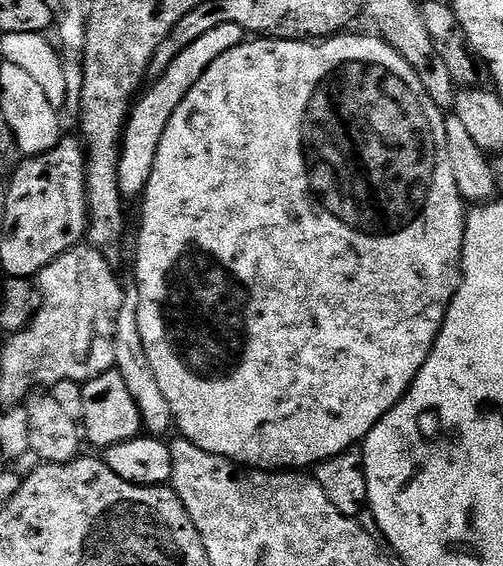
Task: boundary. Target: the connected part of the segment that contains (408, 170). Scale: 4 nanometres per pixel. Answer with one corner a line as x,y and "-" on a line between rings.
336,34
318,42
251,38
241,46
221,54
221,58
214,60
209,70
201,74
197,86
189,90
185,102
177,106
173,118
169,118
169,126
165,126
165,134
161,138
161,146
153,162
153,174
141,197
143,221
139,224
139,245
135,248
135,284
139,287
135,309
137,326
141,326
141,342
145,342
145,354
149,358
149,366
153,366
153,375
157,378
157,386
161,386
161,394
165,394
165,402
169,402
171,418
177,432
179,428
178,435
184,440
193,442
193,446
230,460
231,463
248,470
307,470
332,456
340,455
347,449
354,449
356,445
366,440
377,419
375,379
387,375
388,382
395,384
396,397
407,393
411,383
417,378
421,366
429,358
431,348
445,322
447,307
451,305
455,291
459,289
459,278
463,271
465,201
457,190
457,182
453,178
453,166
449,166
449,150
445,142
445,112
438,108
426,93
413,66
393,46
387,44
381,35
347,35
351,34

